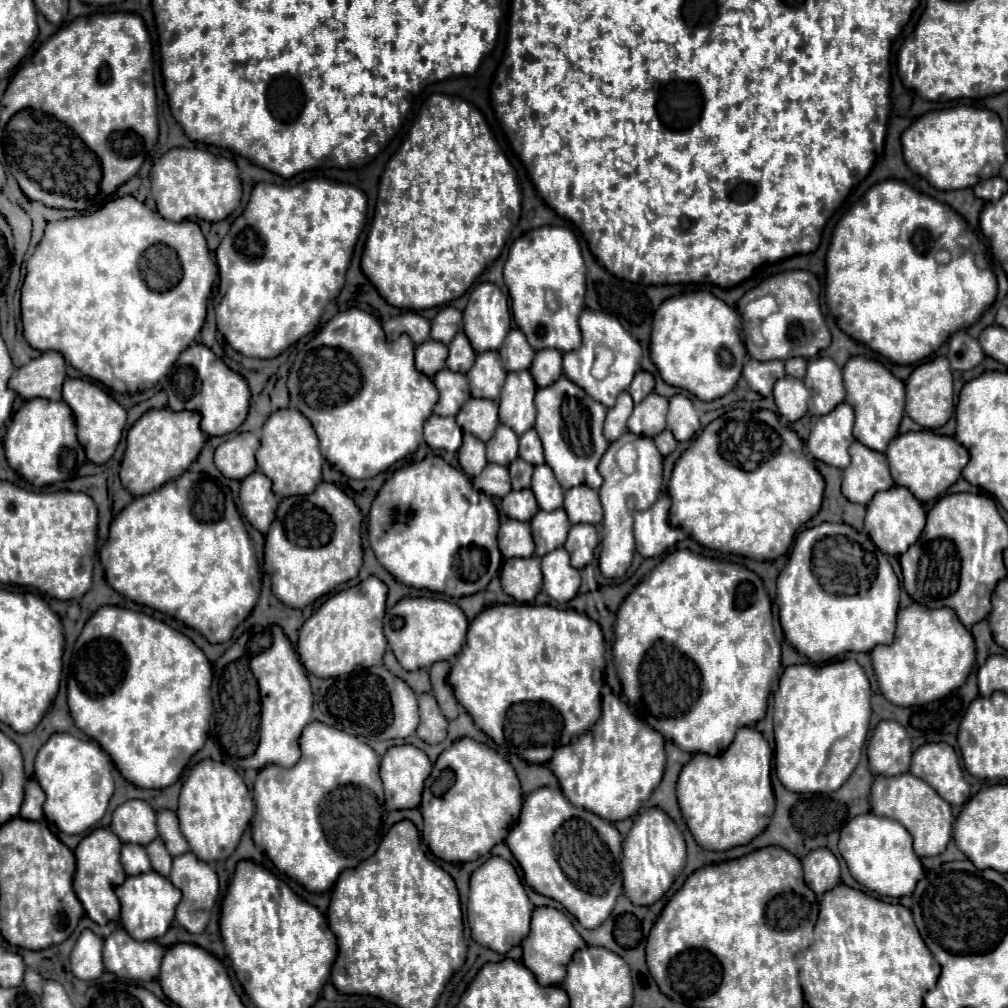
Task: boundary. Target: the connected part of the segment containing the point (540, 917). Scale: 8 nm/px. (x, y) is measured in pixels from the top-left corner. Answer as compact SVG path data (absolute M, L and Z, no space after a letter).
M536 908L532 914L532 926L530 926L530 934L526 936L526 940L522 940L522 962L526 964L526 968L530 968L530 972L534 972L534 976L538 976L540 984L562 984L564 976L566 976L566 966L572 958L572 954L580 948L584 948L586 942L580 938L580 934L574 930L570 918L556 910L556 908Z

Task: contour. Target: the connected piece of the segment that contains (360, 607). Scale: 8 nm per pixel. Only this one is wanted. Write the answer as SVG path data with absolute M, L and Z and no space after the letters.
M370 576L358 586L330 596L300 628L296 650L306 670L318 678L334 678L350 674L354 668L382 664L382 656L386 652L386 636L382 632L386 594L386 584L380 578Z

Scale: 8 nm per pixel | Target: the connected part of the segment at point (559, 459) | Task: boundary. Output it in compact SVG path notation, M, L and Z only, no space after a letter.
M560 376L546 388L538 388L534 402L538 408L534 428L538 436L542 436L542 446L546 448L546 464L550 464L562 488L568 490L578 484L590 484L590 488L598 490L602 486L598 464L610 444L602 434L606 408L594 398L586 396L586 392L582 392L582 388L578 388L566 376Z

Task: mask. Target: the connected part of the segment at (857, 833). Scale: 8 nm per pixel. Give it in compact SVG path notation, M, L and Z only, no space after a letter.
M872 812L860 814L850 820L840 832L838 850L848 864L850 874L868 890L888 896L900 898L914 892L918 880L924 876L924 866L912 848L912 836L898 824L896 820L876 816Z

